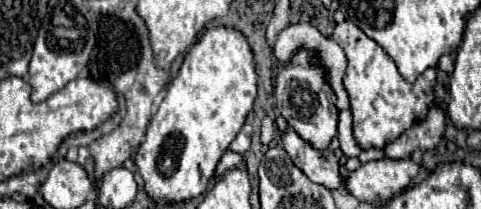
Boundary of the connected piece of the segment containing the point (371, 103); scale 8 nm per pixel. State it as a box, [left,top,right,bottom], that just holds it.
[331,20,435,150]

